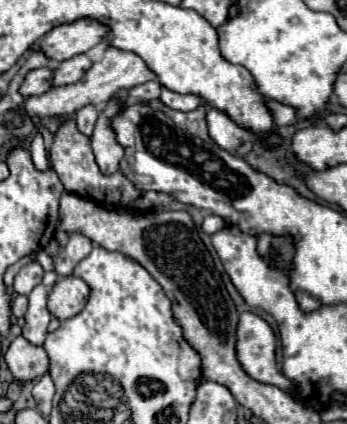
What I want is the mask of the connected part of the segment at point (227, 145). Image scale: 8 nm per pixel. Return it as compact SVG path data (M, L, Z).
M208 108L206 112L206 124L210 138L224 150L234 152L240 144L252 140L252 134L244 128L238 128L224 112L218 112L214 108Z

